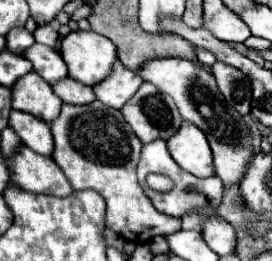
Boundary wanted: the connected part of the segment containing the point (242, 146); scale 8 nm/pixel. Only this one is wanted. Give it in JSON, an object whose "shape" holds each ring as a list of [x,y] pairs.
{"shape":[[[155,58],[155,60],[147,60],[145,64],[141,64],[139,76],[145,82],[155,84],[161,92],[169,94],[175,100],[175,104],[181,112],[181,118],[197,124],[207,134],[207,140],[213,150],[213,158],[217,158],[215,174],[223,180],[225,186],[235,184],[243,176],[249,156],[251,156],[251,132],[243,124],[241,114],[233,112],[225,104],[211,68],[205,64],[199,64],[195,60]]]}

